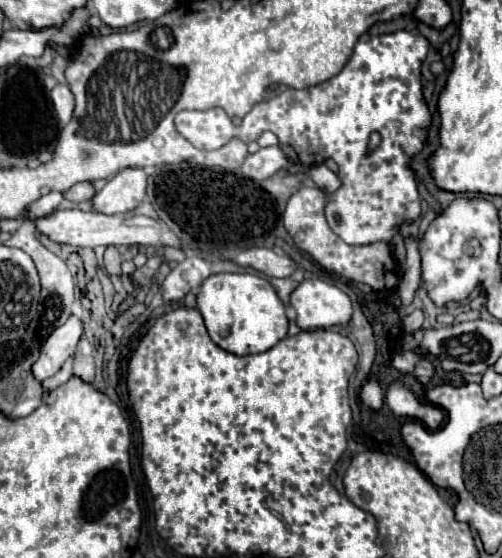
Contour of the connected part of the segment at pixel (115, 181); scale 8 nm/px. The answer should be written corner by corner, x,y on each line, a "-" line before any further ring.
125,169
111,177
105,187
91,199
91,209
105,215
133,211
145,197
147,175
143,169

